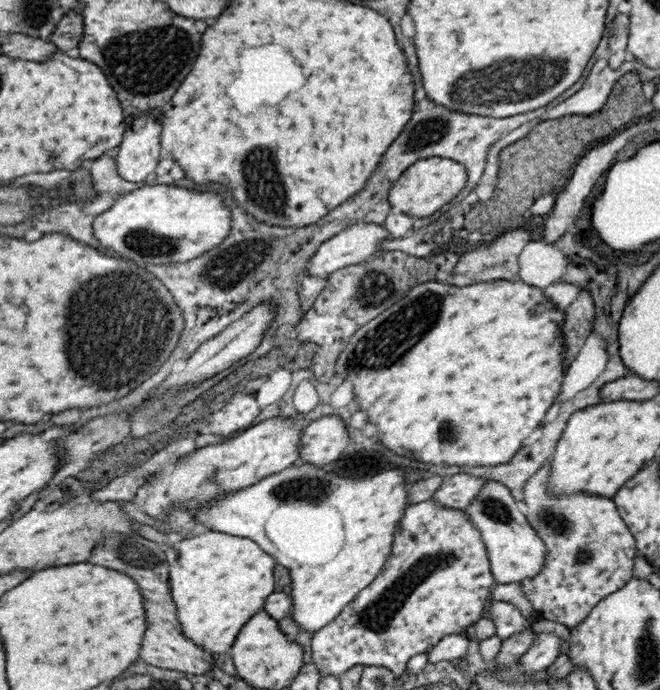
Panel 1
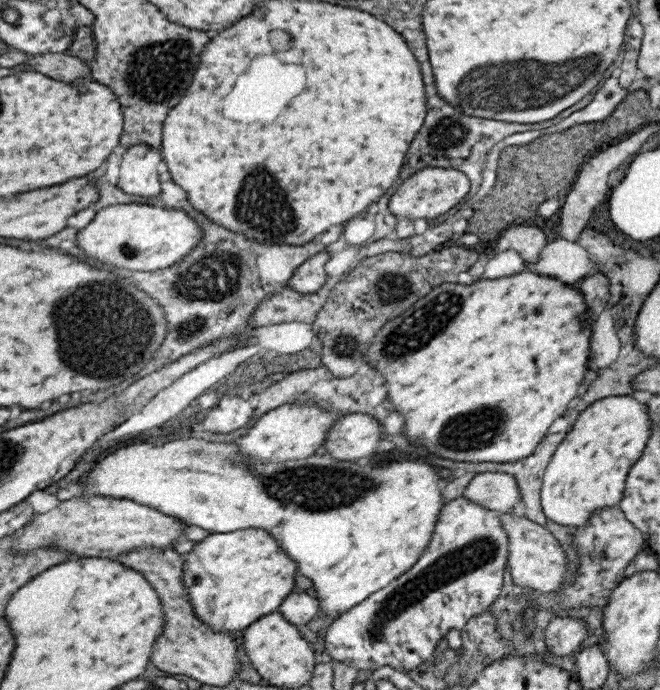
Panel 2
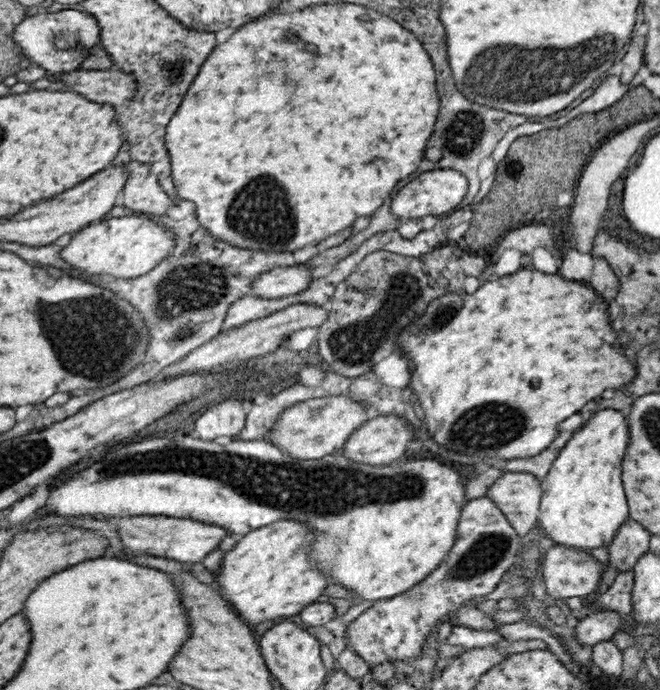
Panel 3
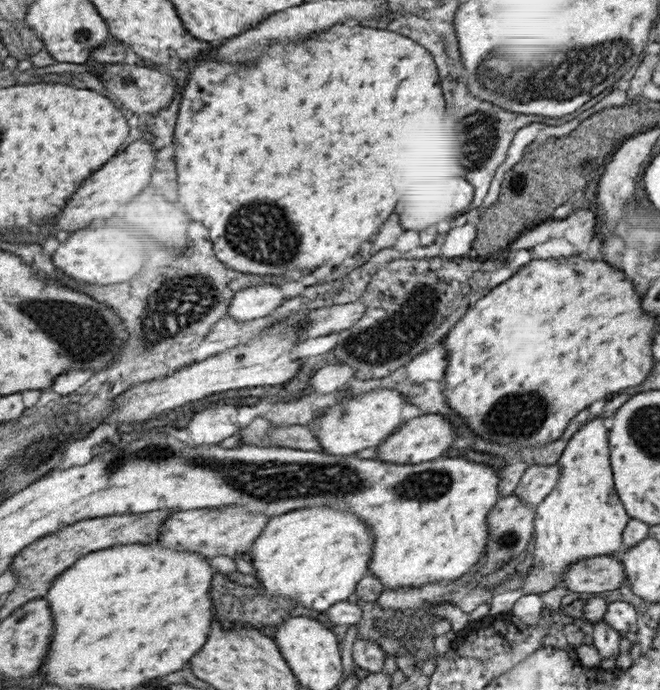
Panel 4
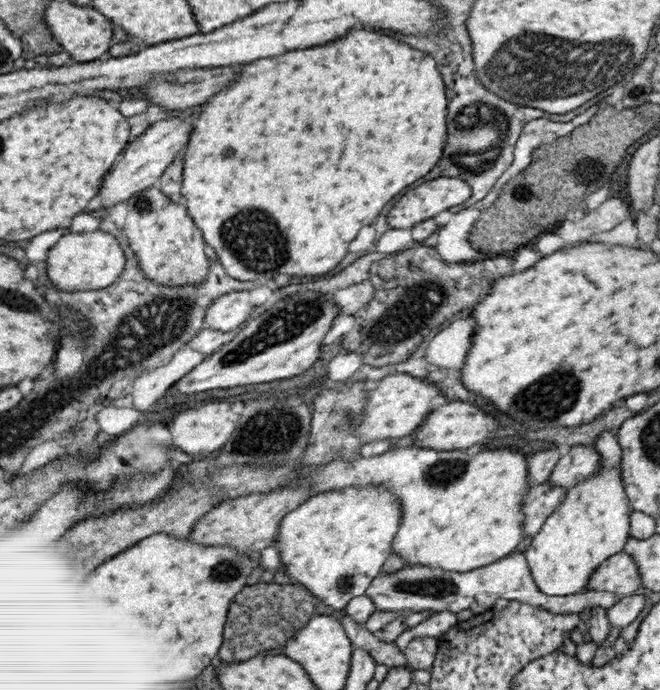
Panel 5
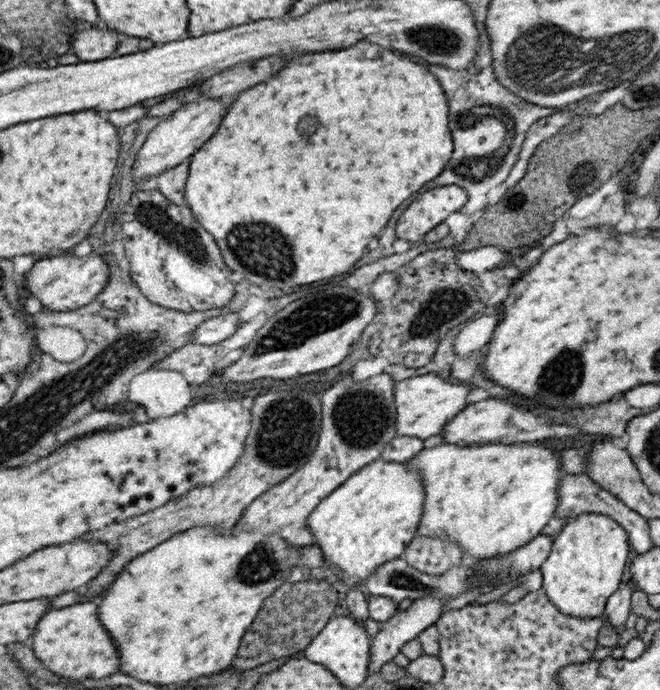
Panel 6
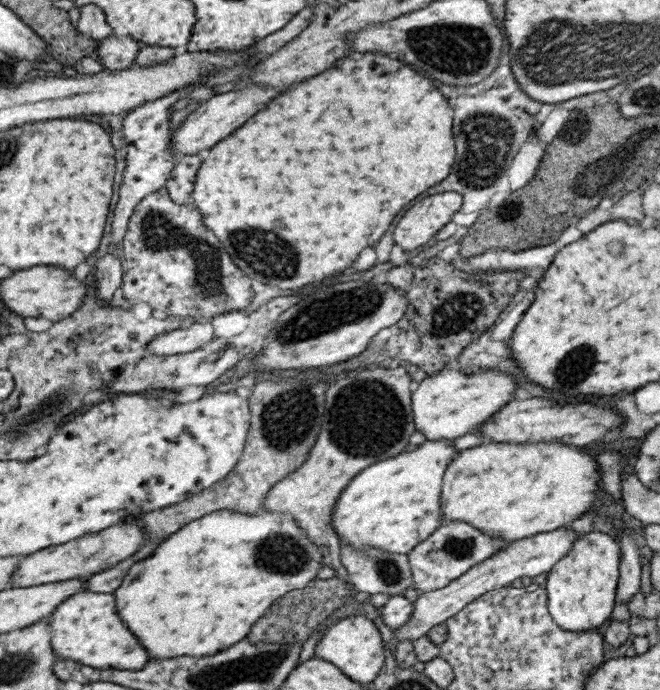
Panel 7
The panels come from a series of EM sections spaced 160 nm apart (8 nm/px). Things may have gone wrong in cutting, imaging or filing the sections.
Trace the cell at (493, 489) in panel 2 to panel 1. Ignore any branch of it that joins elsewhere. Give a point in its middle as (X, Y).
(455, 491)

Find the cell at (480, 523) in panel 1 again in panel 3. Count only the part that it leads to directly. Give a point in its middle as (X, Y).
(567, 572)

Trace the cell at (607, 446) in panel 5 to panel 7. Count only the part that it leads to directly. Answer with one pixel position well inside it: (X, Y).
(581, 589)

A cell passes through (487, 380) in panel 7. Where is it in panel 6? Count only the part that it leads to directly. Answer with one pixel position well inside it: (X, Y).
(422, 405)

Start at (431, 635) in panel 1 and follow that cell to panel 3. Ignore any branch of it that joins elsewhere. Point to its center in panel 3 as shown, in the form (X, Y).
(395, 629)

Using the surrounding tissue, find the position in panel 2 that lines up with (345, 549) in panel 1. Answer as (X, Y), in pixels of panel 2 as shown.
(347, 550)

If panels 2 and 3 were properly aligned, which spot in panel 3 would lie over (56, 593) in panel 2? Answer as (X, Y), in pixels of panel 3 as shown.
(52, 599)

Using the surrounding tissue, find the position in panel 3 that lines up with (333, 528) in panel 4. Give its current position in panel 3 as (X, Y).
(328, 529)

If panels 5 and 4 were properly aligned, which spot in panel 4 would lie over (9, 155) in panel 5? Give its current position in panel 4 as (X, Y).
(7, 160)

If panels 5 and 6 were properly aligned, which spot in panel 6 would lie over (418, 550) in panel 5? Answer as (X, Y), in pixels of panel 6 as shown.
(418, 546)

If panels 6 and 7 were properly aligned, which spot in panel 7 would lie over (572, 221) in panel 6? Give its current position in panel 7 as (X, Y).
(574, 223)

